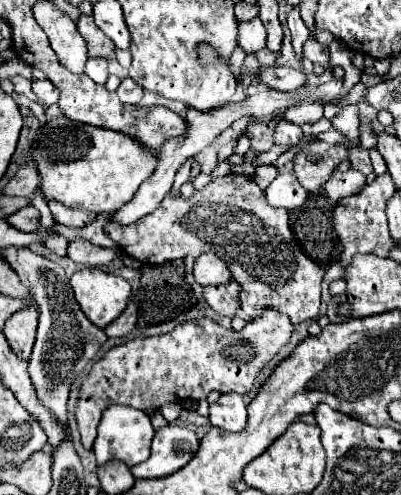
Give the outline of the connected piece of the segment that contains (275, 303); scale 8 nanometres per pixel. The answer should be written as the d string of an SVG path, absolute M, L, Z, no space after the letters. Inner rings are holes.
M228 174L216 178L206 188L196 190L188 200L168 194L150 216L144 216L142 220L128 226L108 224L108 236L116 240L128 256L140 260L142 264L164 264L184 256L200 256L202 252L222 252L220 258L226 260L232 280L240 284L240 310L250 318L260 316L264 306L288 314L292 324L312 320L320 312L320 282L324 276L322 266L318 266L300 250L288 222L288 210L270 206L266 202L264 190L250 176Z

